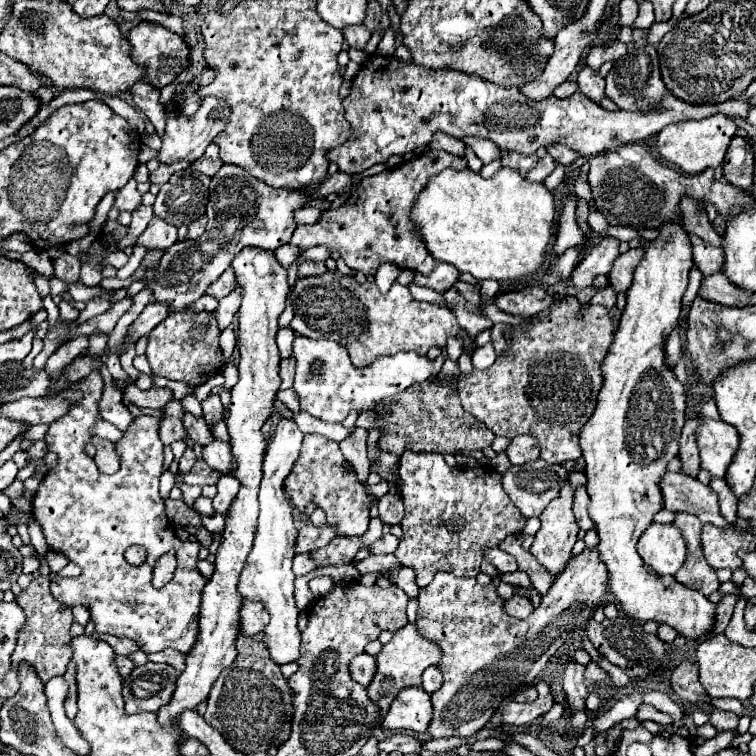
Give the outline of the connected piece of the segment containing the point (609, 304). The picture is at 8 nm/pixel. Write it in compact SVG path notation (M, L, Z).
M610 284L605 288L600 289L590 300L590 302L582 305L580 312L578 313L579 316L582 315L584 310L589 308L591 305L603 305L608 309L611 309L616 304L616 294Z

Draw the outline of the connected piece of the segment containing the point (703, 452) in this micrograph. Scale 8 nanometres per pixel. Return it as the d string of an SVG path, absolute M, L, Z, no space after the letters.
M708 418L698 428L698 446L700 466L714 478L724 478L728 464L732 462L732 456L740 446L740 436L736 428L732 428L732 424Z

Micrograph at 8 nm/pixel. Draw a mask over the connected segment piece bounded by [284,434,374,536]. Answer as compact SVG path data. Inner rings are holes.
M306 434L302 442L300 456L288 474L286 494L292 504L304 512L304 508L312 502L326 512L330 524L338 526L340 536L360 536L366 532L370 522L370 508L374 504L374 496L366 492L366 484L358 482L358 476L352 466L346 466L346 458L342 456L338 442L332 442L318 434Z

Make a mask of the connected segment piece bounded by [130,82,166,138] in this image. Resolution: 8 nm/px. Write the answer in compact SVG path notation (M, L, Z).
M138 82L130 88L134 106L154 124L160 138L164 138L164 126L166 126L166 108L160 102L160 90L152 88L152 84Z

